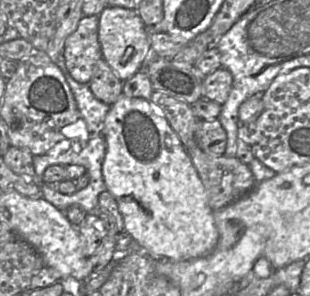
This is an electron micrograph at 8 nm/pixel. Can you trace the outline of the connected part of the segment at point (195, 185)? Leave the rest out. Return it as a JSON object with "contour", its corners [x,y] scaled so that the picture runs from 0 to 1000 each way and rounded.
{"contour":[[[390,318],[355,358],[335,426],[342,517],[329,595],[342,639],[374,672],[400,777],[497,872],[600,882],[674,861],[706,807],[687,706],[606,514],[532,392],[481,338]]]}

